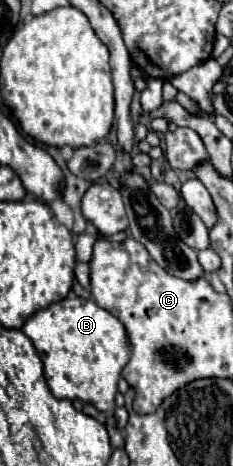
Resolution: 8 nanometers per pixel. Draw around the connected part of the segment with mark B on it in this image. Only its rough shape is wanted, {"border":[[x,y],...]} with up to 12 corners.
{"border":[[64,298],[22,326],[58,400],[100,412],[132,342],[94,300]]}

